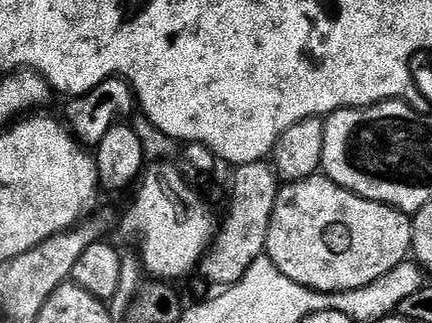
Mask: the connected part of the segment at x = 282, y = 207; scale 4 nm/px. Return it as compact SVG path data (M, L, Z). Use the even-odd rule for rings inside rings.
M318 174L308 176L305 180L286 183L278 191L275 198L275 210L271 214L271 226L267 230L265 255L269 257L271 262L275 262L275 266L280 272L287 274L287 278L291 278L291 282L299 282L299 286L307 286L313 292L346 292L347 290L355 290L356 288L367 286L371 282L375 282L375 278L383 278L383 274L395 270L395 266L399 266L404 260L410 259L412 247L413 221L406 213L386 204L356 196L355 193L347 191L343 186L339 186L335 181L330 180L328 176Z

